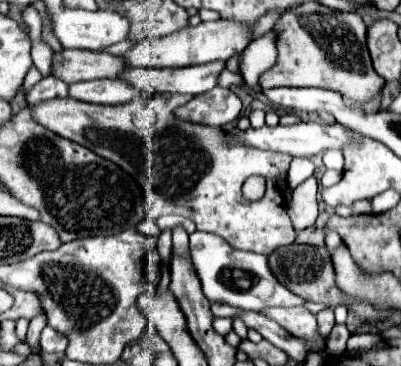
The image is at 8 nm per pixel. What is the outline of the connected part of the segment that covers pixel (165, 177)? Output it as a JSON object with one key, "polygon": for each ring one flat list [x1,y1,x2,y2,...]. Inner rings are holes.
{"polygon":[[140,93,134,97,134,101,130,101,130,105,118,105,118,109,110,109,110,105,100,105,100,107,98,105,86,105,82,101,74,101,70,97,64,97,64,99,40,101,36,105,30,105,30,109,32,109,32,119,38,125,46,127,48,131,56,133,58,137,64,137,64,139,74,141,82,147,88,147,90,151,98,153,104,159,114,161,126,173,130,173,144,191,146,217,158,219,162,215,180,215,186,219,192,219,198,231,218,233,234,249,262,253,262,255,272,253,276,247,290,245,296,239,296,231,294,231,290,217,286,213,286,203,284,203,284,197,278,189,278,179,282,173,288,171,292,157,286,153,282,155,282,153,250,149,244,145,234,145,234,143,226,141,226,133,220,127,194,125,194,123,176,119,172,115,172,111,190,99,192,97,178,95,178,93,176,95],[144,101,148,107,156,109,156,123,152,129,136,127,136,111,140,109,140,105,144,105],[252,175,262,175,262,177,266,177,266,183,268,183,266,195,260,201,246,201,242,195,242,185]]}

